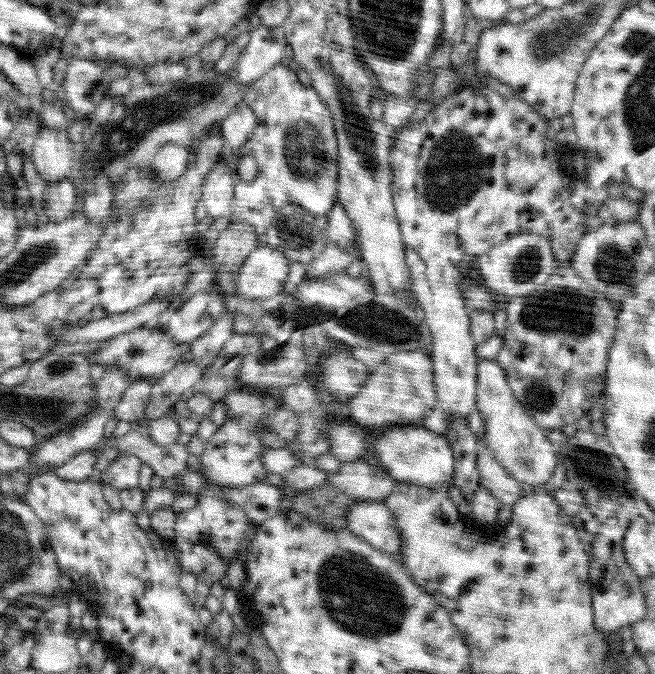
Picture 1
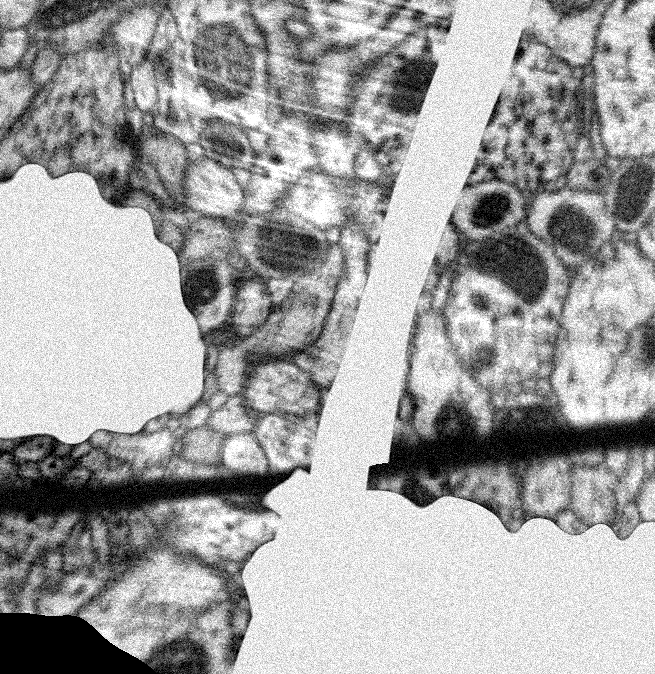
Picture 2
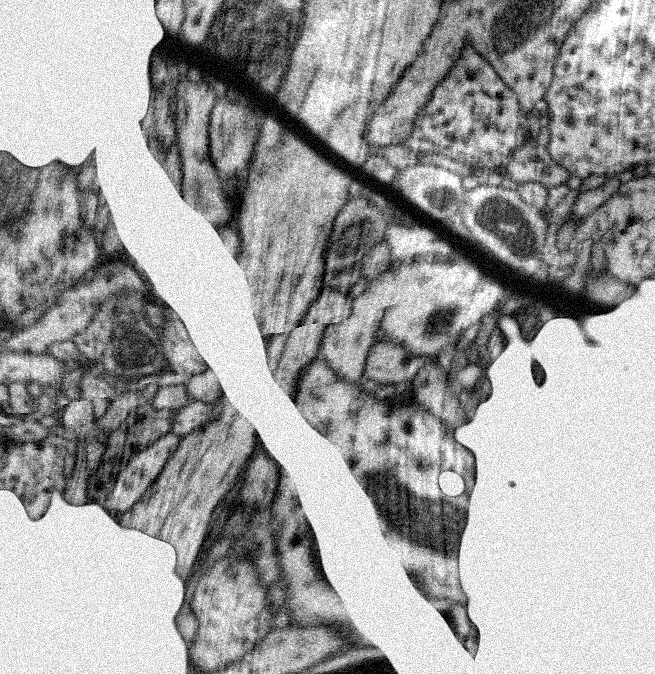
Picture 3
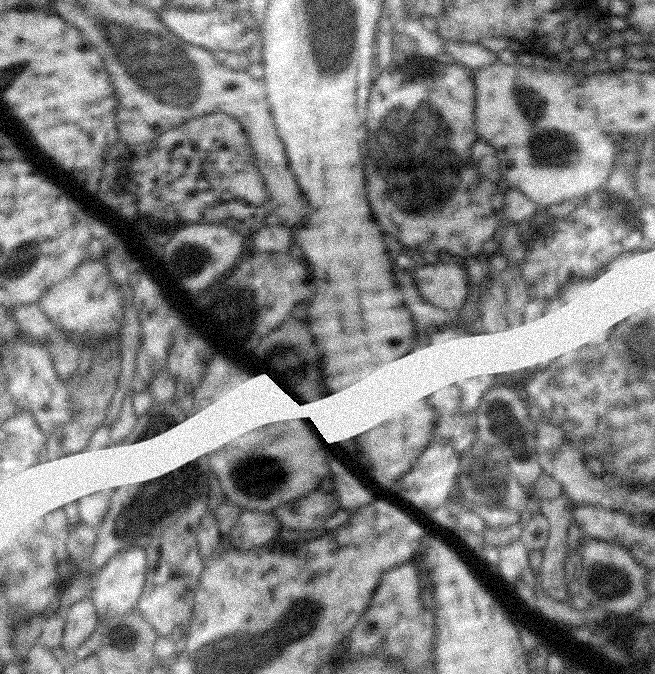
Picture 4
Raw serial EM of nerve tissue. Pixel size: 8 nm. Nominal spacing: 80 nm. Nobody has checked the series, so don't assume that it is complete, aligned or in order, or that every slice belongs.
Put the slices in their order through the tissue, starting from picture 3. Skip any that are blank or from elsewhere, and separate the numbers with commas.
3, 4, 2, 1

